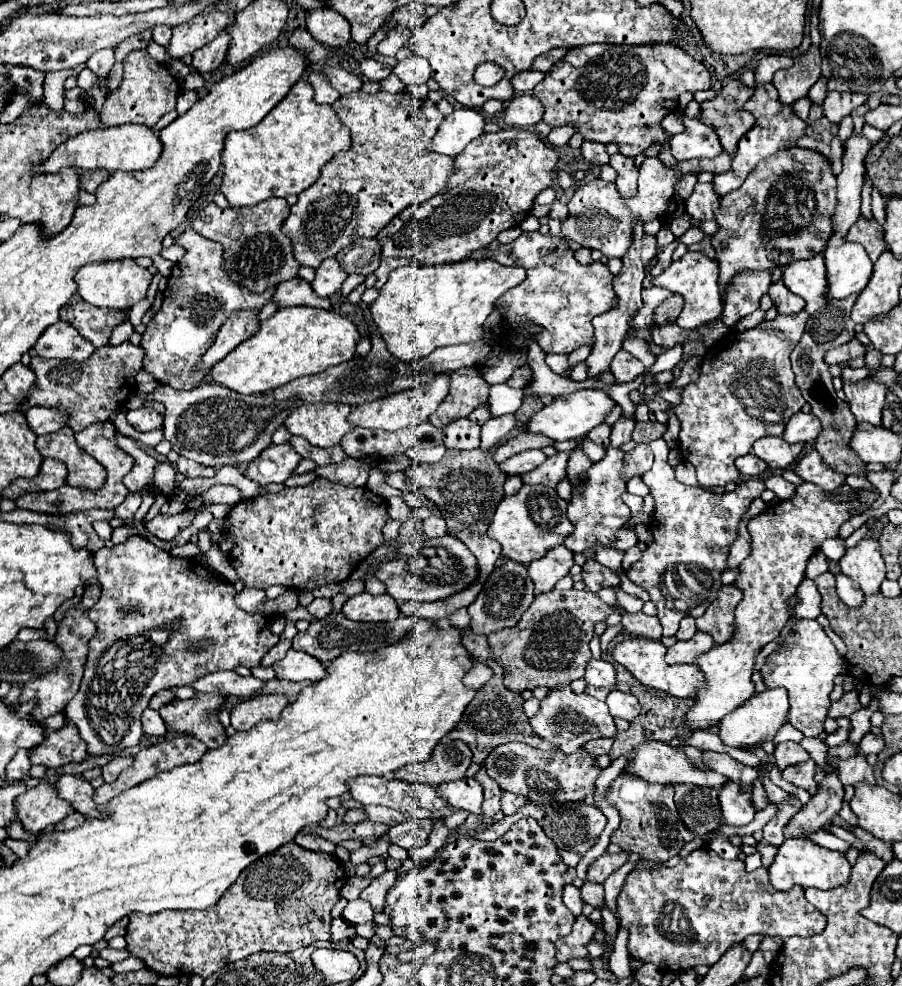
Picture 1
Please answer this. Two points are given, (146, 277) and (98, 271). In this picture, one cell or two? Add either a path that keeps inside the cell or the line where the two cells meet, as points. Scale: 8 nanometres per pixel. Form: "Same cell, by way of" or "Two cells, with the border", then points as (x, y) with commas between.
Same cell, by way of (112, 273)

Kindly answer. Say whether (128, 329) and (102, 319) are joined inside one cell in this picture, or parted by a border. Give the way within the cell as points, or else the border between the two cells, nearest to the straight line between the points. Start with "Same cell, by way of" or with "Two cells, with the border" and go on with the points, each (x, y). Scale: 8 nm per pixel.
Two cells, with the border (109, 345), (110, 336), (112, 335), (114, 328), (118, 326), (118, 324), (121, 324), (123, 321), (125, 321), (127, 317)

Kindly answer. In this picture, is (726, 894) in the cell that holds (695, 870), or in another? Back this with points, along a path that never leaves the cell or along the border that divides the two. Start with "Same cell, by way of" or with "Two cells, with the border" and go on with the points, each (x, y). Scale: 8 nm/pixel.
Same cell, by way of (705, 870), (710, 892)

